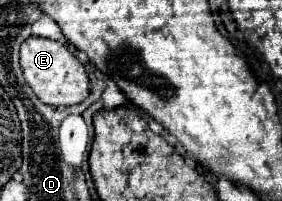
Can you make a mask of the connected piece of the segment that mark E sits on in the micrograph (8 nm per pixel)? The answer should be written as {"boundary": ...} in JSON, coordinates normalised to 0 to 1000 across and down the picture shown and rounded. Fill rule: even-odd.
{"boundary":[[[135,179],[92,189],[71,229],[71,318],[78,318],[78,358],[99,428],[170,527],[199,527],[199,537],[255,527],[255,517],[291,507],[319,468],[305,338],[262,289],[262,269],[248,269],[248,249],[227,219],[199,199],[135,189]]]}

